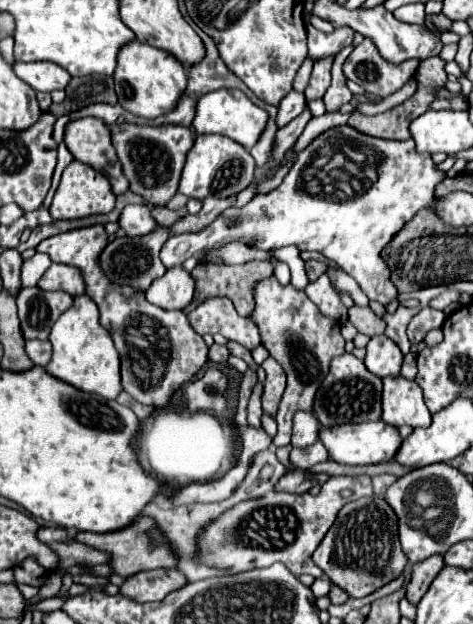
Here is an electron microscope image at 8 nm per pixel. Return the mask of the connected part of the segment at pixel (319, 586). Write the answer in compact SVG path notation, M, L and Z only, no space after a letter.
M320 576L318 580L314 580L314 584L312 584L310 588L312 588L314 596L316 596L316 598L320 598L320 596L326 596L326 594L330 592L330 586L332 586L332 584L330 584L330 580L328 580L326 576Z

